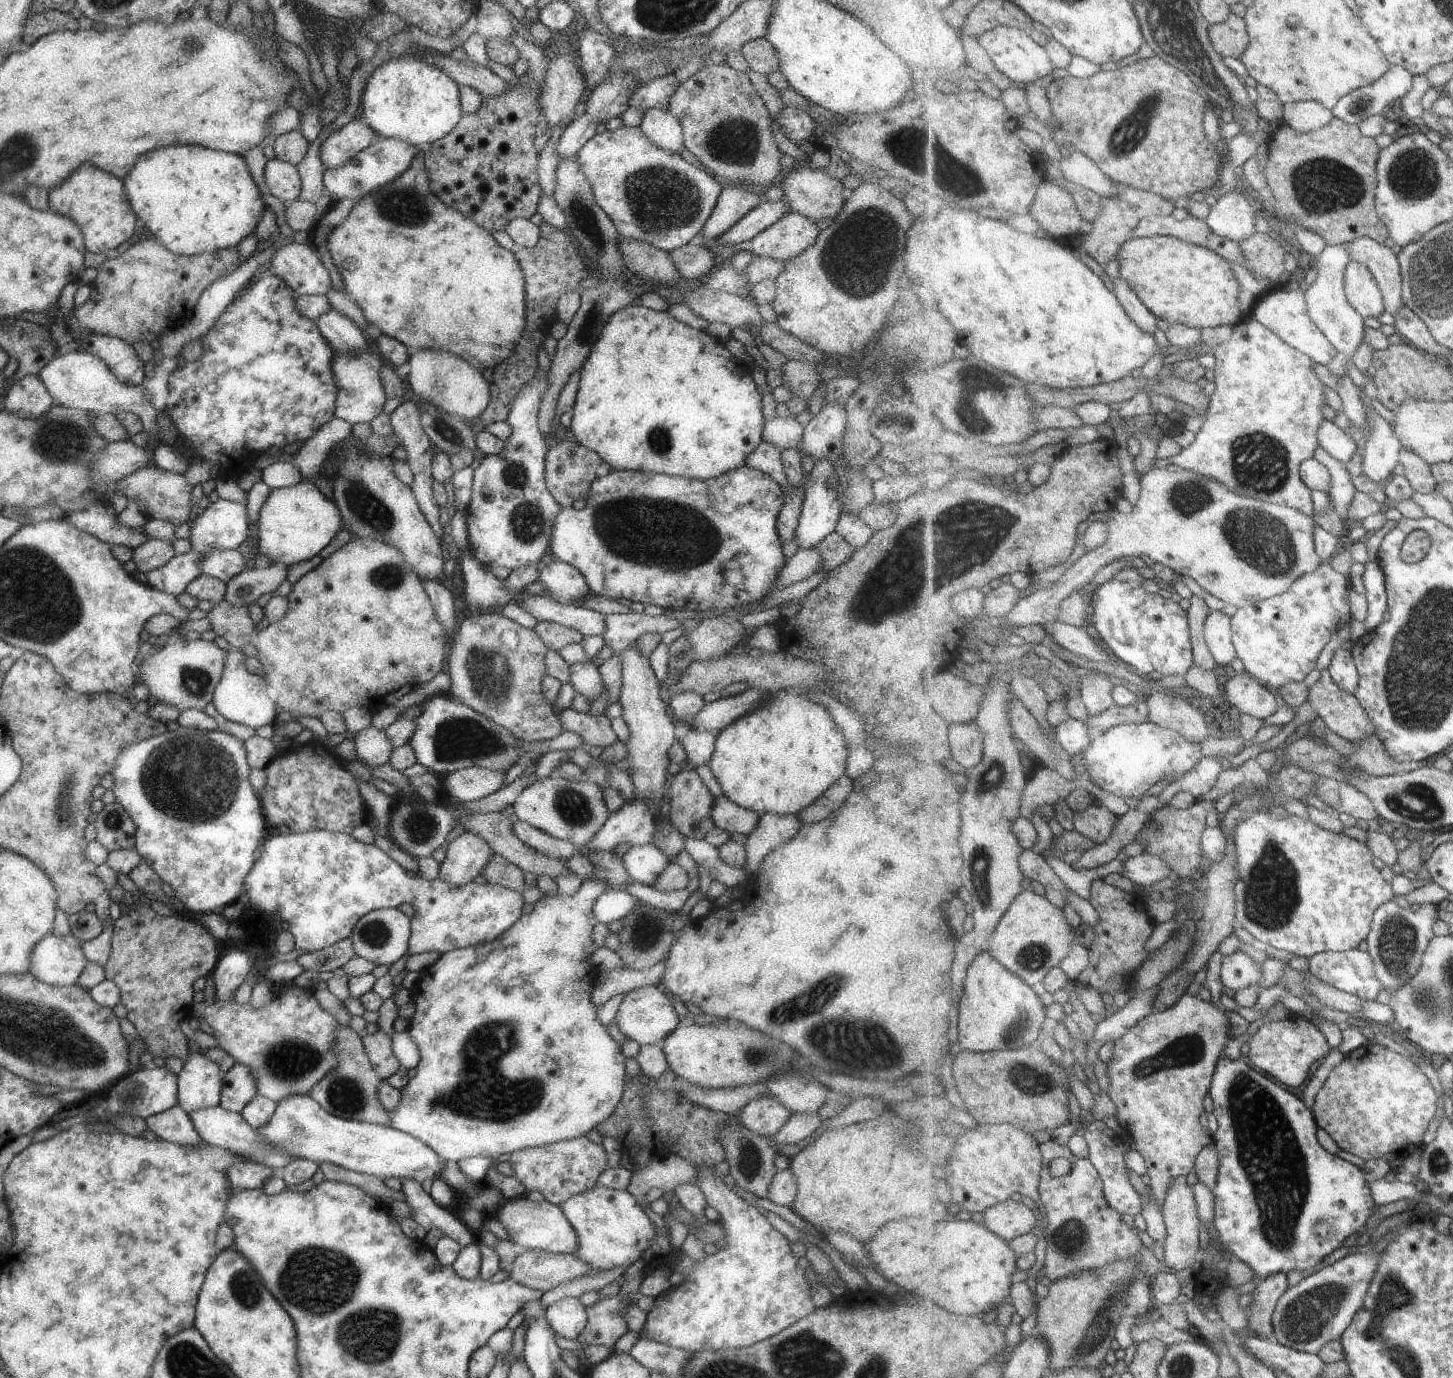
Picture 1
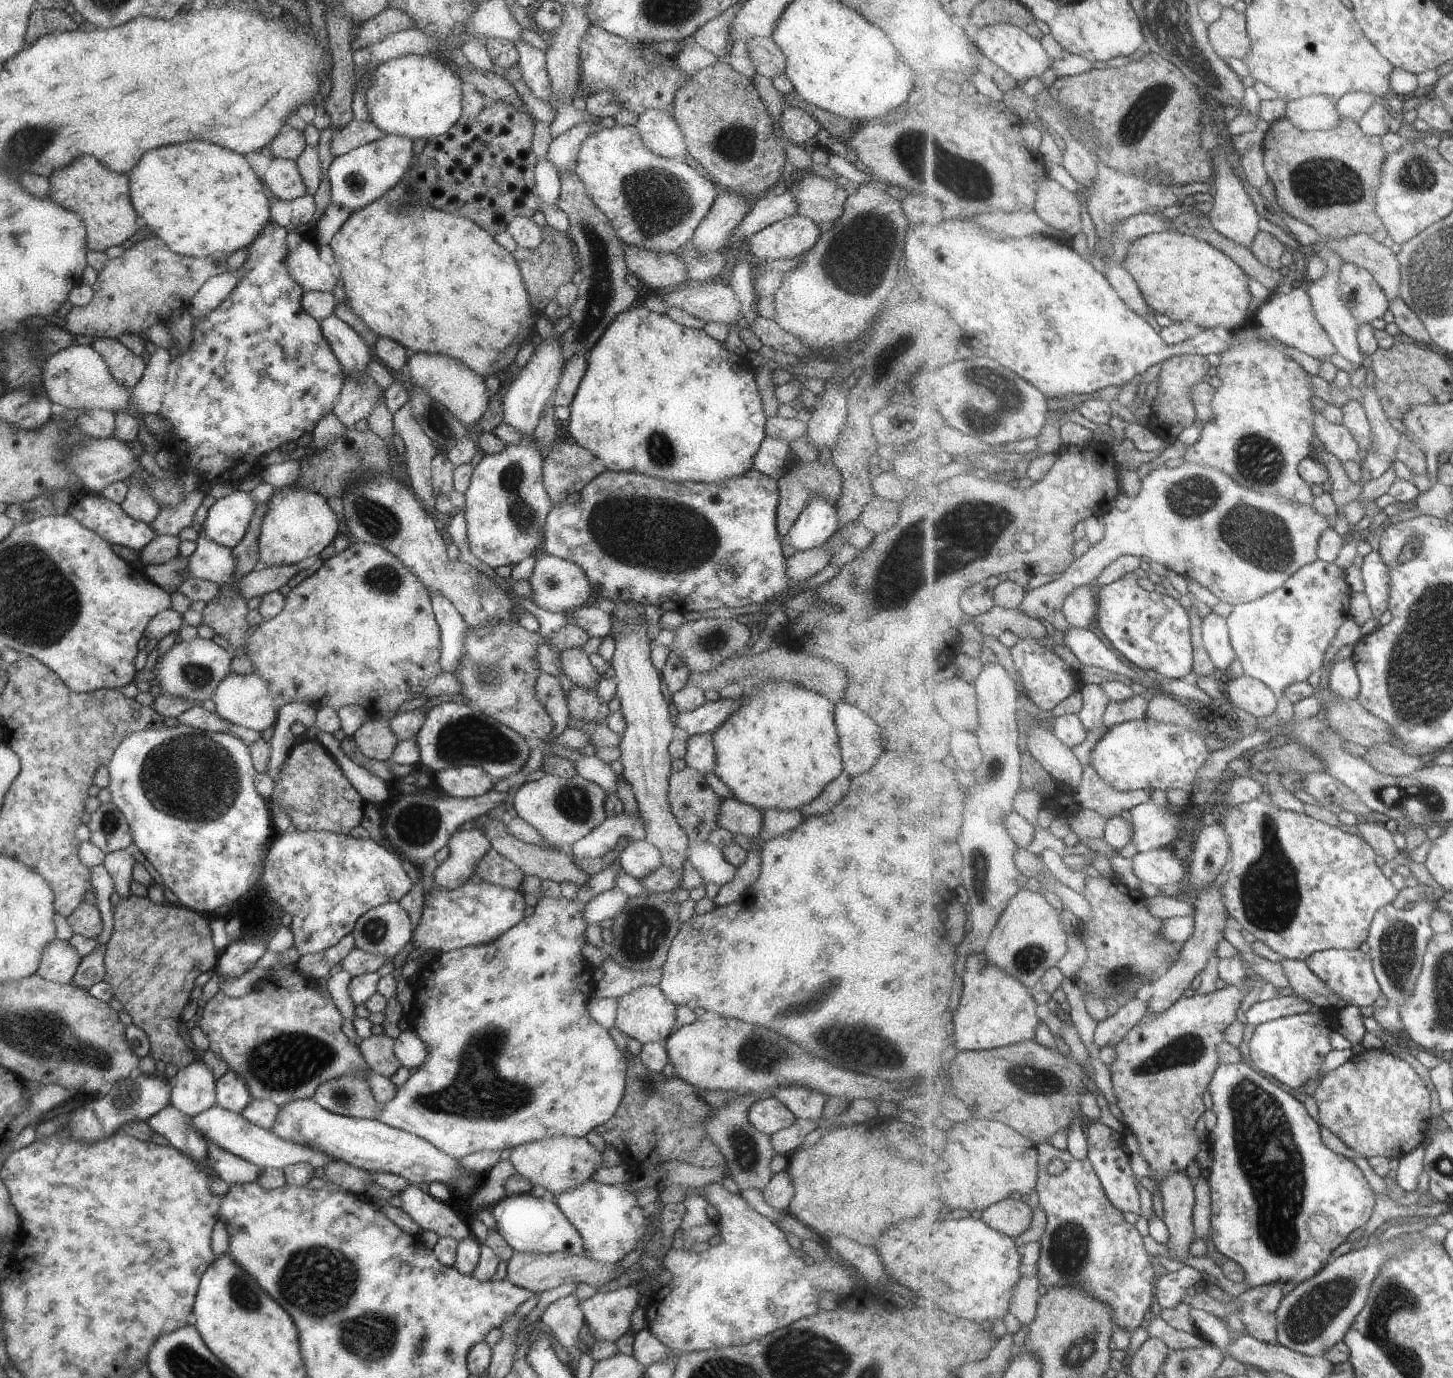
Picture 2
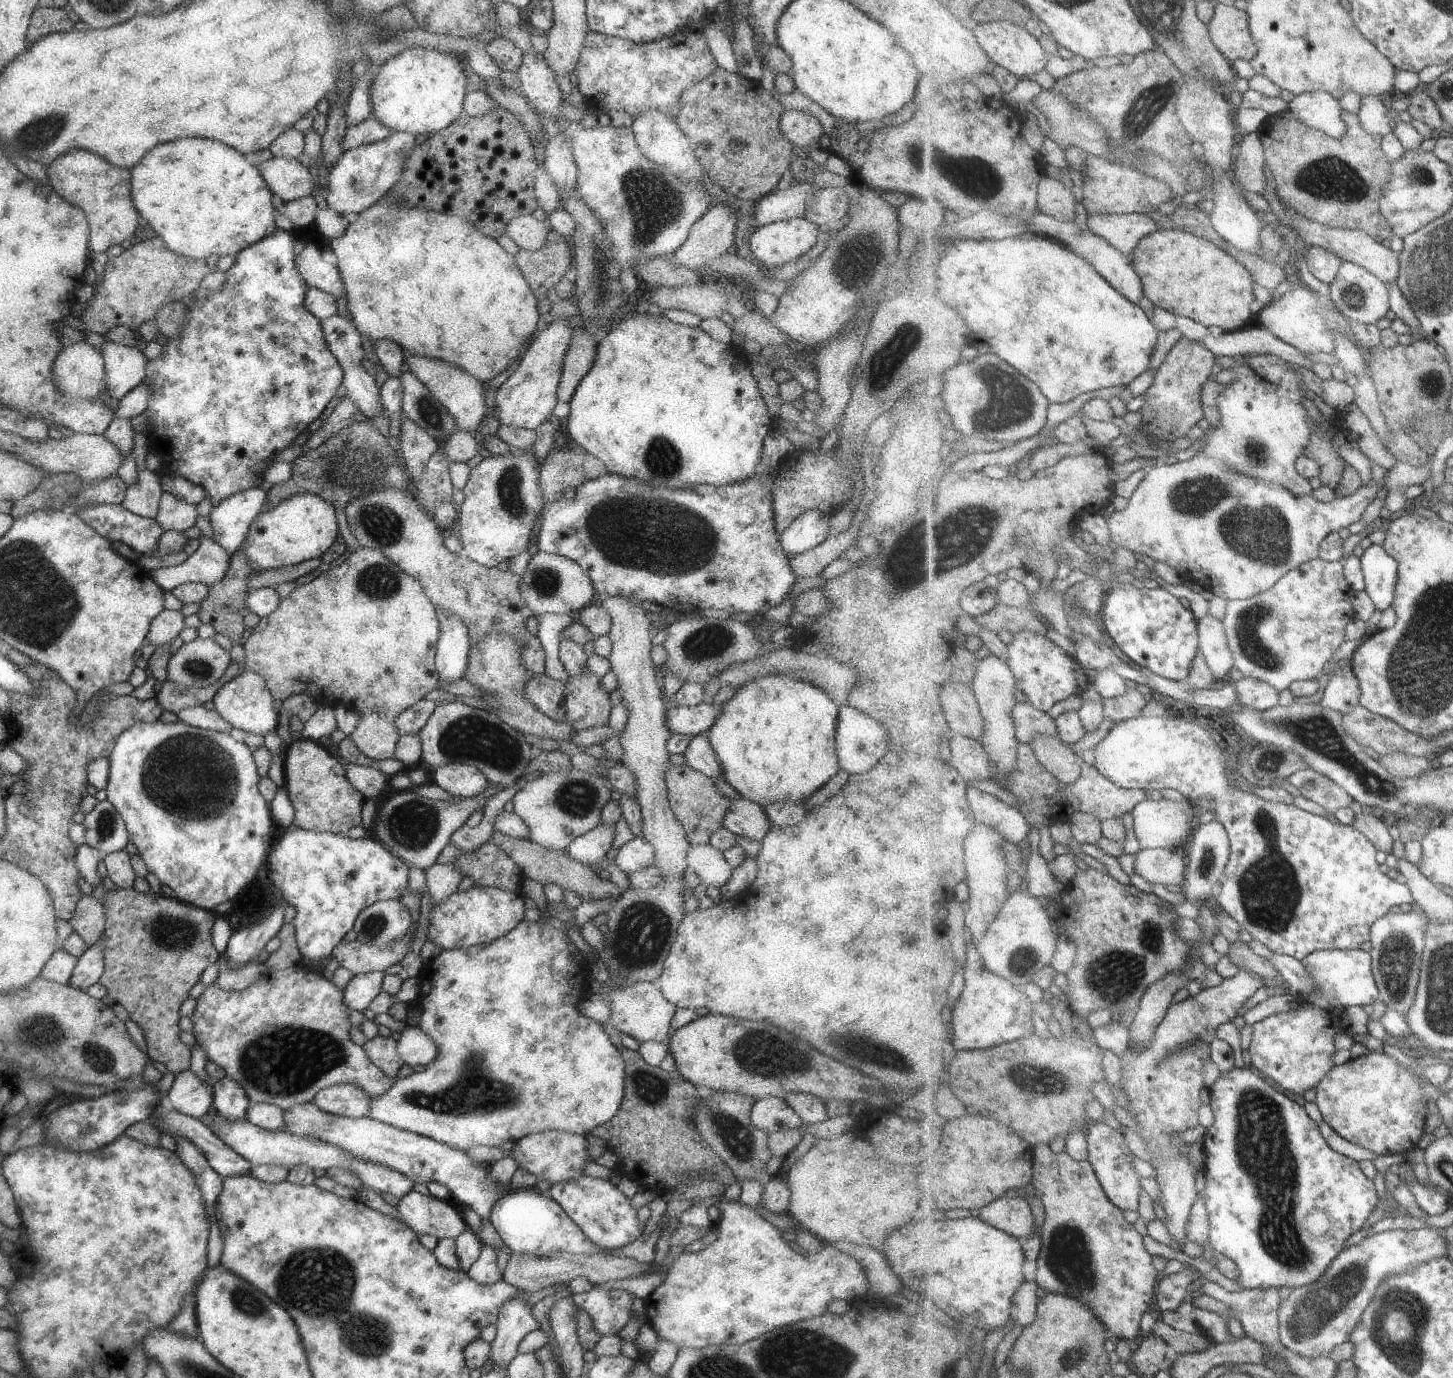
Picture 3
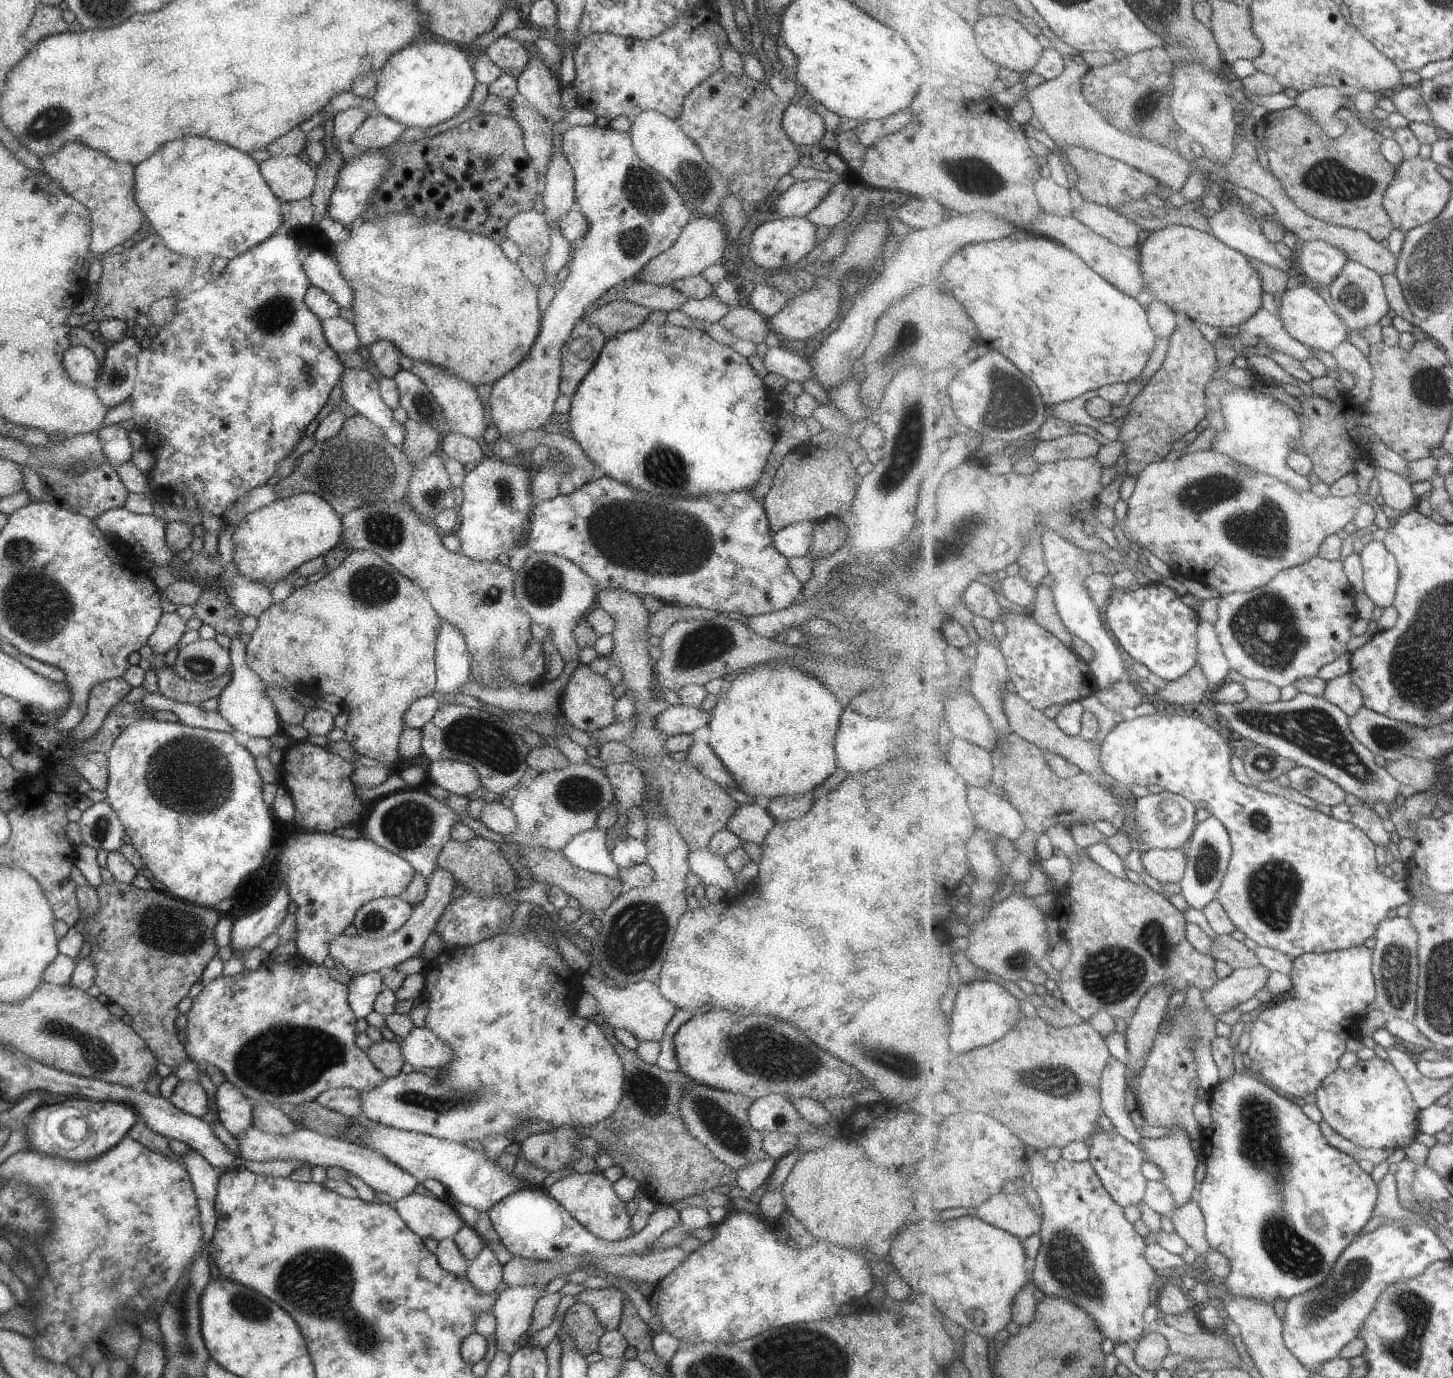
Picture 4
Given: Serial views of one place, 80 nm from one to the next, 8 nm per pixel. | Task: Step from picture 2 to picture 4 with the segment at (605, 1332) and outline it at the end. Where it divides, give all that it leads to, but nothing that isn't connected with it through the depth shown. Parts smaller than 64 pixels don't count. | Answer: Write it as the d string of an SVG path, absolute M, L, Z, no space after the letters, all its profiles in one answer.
M617 1288L583 1289L575 1296L577 1303L590 1307L606 1331L617 1330L626 1295Z

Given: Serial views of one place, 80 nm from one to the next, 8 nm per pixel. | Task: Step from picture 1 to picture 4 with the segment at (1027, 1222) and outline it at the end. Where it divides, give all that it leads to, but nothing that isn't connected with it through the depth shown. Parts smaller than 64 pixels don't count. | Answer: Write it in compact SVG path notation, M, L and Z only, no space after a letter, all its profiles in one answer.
M1020 1189L1013 1194L1001 1191L976 1210L981 1220L1019 1237L1021 1241L1042 1231L1044 1214L1041 1208L1033 1208Z

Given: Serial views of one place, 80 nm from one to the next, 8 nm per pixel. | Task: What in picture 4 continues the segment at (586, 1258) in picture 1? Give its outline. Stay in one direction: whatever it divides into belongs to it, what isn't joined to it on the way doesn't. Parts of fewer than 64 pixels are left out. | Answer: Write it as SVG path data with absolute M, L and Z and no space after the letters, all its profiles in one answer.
M571 1173L545 1189L585 1230L598 1239L611 1243L624 1241L631 1236L629 1232L630 1215L625 1203L615 1196L611 1183L602 1173Z

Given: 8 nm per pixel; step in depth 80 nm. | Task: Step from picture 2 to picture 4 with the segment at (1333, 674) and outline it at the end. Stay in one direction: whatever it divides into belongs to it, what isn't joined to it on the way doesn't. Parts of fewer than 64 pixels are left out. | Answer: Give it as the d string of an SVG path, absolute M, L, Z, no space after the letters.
M1349 672L1328 681L1324 698L1350 717L1355 716L1364 706L1361 689L1353 682Z

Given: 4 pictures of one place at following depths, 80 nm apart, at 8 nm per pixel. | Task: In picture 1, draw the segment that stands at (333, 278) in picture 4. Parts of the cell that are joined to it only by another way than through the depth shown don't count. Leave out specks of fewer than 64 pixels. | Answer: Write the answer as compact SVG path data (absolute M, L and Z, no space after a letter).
M280 241L269 261L271 274L281 277L298 295L324 295L330 287L329 276L310 241L302 245Z

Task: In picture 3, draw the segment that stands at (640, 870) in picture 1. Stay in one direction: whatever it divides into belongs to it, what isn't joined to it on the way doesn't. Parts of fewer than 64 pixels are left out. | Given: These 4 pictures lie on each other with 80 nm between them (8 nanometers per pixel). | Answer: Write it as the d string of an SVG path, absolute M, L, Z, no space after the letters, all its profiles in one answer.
M636 836L619 847L611 864L626 874L646 869L654 864L654 848L643 837Z

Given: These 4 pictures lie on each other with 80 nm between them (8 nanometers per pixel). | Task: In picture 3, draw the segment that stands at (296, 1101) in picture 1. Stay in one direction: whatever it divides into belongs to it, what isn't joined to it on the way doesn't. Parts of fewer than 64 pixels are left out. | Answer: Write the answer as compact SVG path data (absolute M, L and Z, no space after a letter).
M299 1103L284 1109L282 1119L284 1130L281 1131L342 1148L359 1160L404 1174L413 1184L433 1181L446 1186L457 1202L467 1206L481 1220L488 1218L492 1204L505 1192L489 1176L486 1166L474 1163L463 1151L369 1117L342 1117L320 1111L308 1103Z

